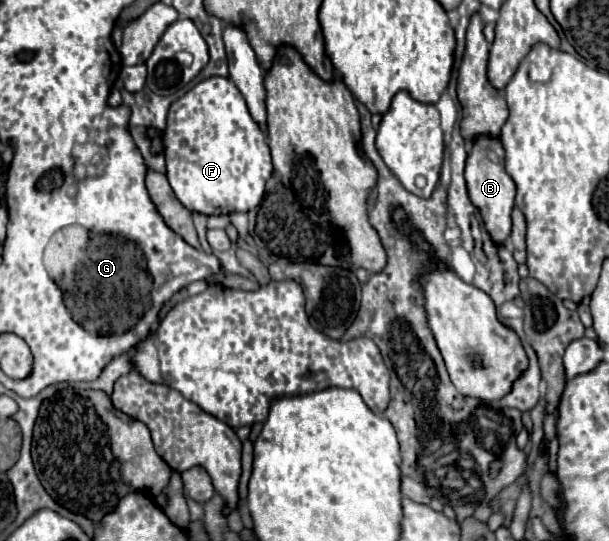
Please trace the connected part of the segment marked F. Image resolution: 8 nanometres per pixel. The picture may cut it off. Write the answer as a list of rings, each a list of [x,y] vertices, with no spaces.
[[[208,77],[204,81],[200,81],[198,85],[194,85],[184,97],[180,97],[178,101],[174,101],[170,105],[170,111],[168,111],[168,125],[166,125],[166,131],[164,131],[164,155],[166,155],[166,177],[170,181],[170,187],[174,189],[178,201],[190,209],[190,211],[198,211],[198,213],[204,213],[204,215],[230,215],[230,213],[246,213],[246,211],[252,211],[254,207],[260,205],[262,197],[264,197],[264,185],[272,173],[272,161],[270,161],[270,147],[268,147],[266,135],[264,131],[260,129],[260,125],[252,119],[250,111],[248,111],[248,105],[242,97],[242,93],[238,91],[238,87],[234,85],[232,79],[228,77]]]

